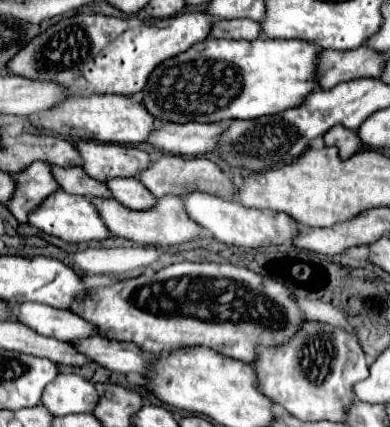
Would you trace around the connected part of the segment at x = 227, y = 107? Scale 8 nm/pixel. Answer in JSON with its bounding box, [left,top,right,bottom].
[143,38,319,122]

